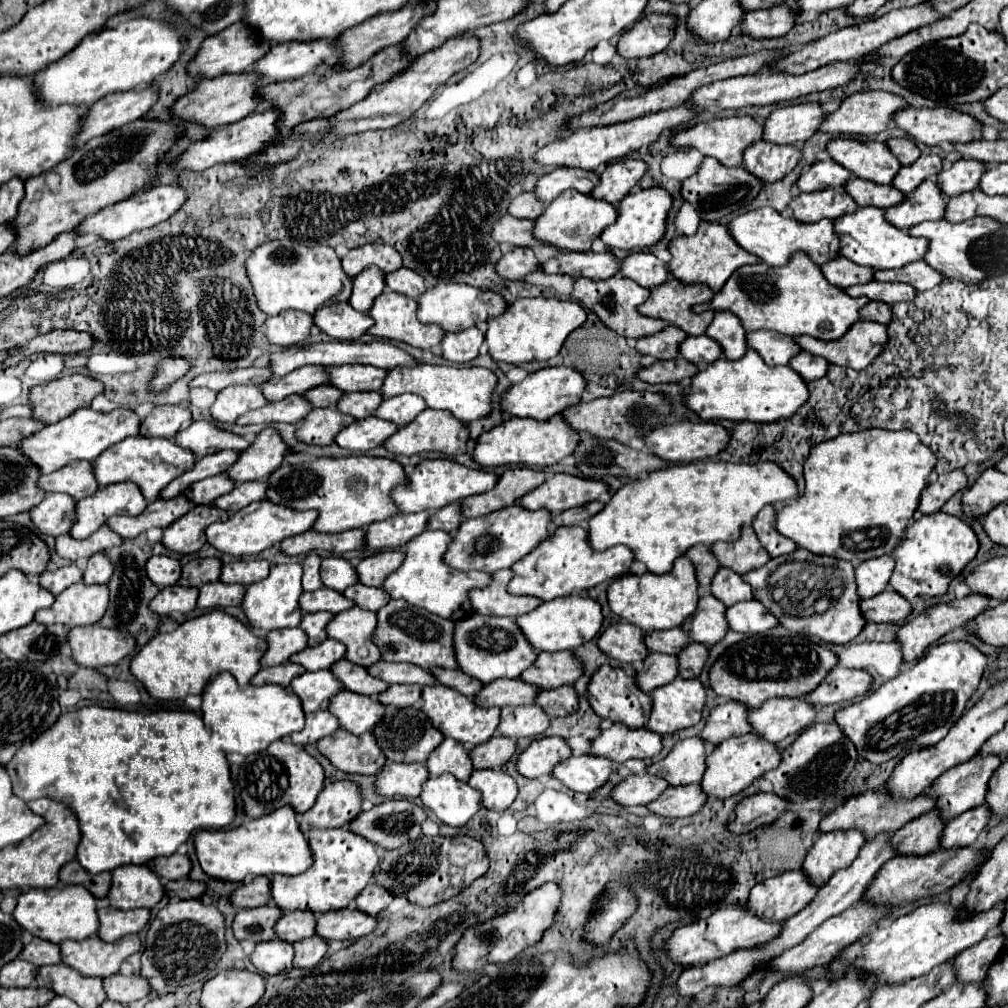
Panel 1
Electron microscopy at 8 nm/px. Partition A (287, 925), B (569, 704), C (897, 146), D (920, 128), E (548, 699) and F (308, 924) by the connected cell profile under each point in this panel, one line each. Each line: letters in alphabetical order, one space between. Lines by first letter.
A F
B E
C
D

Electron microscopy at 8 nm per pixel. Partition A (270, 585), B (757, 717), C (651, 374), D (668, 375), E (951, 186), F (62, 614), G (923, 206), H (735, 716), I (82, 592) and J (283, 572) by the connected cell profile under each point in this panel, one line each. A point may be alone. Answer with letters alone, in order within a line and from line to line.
A J
B
C D
E
F I
G
H

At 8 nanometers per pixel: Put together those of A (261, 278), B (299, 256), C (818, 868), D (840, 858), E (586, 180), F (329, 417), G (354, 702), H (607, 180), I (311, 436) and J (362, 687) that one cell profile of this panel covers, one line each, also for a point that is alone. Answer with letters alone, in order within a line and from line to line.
A B
C D
E
F I
G
H
J

